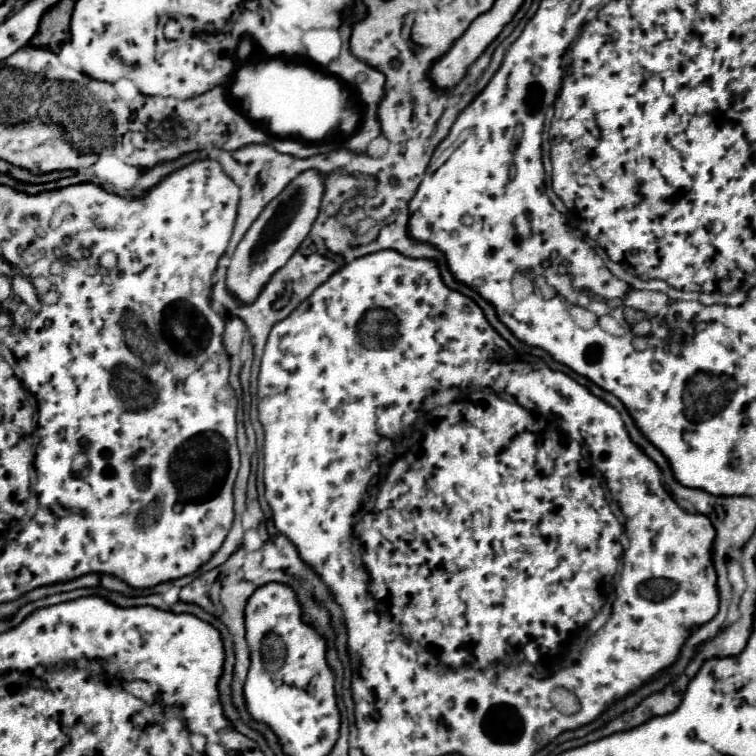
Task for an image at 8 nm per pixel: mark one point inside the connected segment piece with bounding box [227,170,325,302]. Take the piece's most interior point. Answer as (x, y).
(282, 226)

